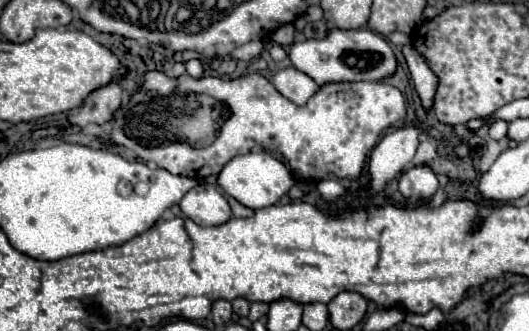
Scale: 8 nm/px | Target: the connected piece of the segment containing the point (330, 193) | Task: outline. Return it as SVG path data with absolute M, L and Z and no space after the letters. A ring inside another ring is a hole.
M323 179L323 181L319 181L317 183L317 189L319 189L319 193L325 197L325 199L337 199L339 195L343 195L345 193L345 189L343 189L343 185L339 183L339 181L335 181L335 179Z

